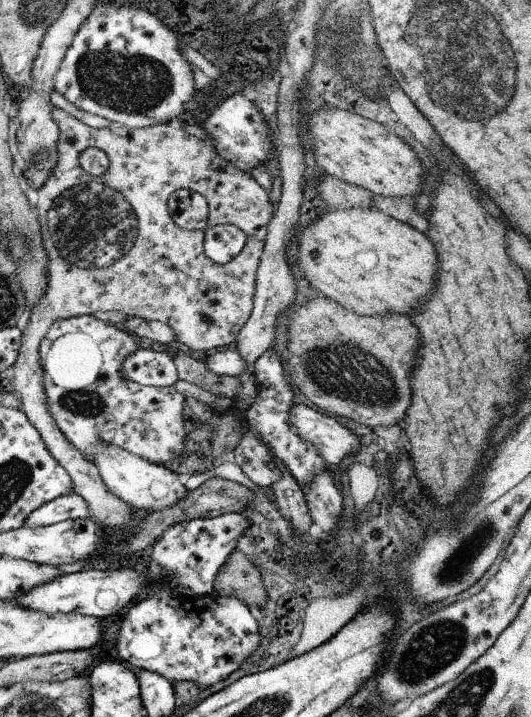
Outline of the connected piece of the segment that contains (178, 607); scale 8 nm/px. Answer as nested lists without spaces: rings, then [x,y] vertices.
[[[152,586],[124,609],[122,626],[116,642],[121,661],[130,663],[138,669],[158,674],[173,686],[179,681],[191,681],[202,689],[226,679],[240,669],[240,664],[244,660],[248,660],[256,652],[260,644],[258,622],[254,620],[254,612],[239,599],[220,597],[215,594],[174,598],[170,591],[170,588],[164,586]]]

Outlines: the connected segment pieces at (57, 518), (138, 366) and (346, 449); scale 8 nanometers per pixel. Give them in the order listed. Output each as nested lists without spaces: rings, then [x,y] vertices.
[[[74,492],[40,506],[30,514],[25,526],[30,529],[54,525],[69,519],[91,519],[87,503]]]
[[[148,344],[126,358],[123,363],[125,377],[140,385],[150,387],[174,387],[179,381],[172,358],[164,352],[155,352]]]
[[[303,400],[292,406],[288,420],[298,438],[310,442],[310,446],[314,444],[318,456],[322,456],[328,465],[339,464],[344,458],[356,454],[362,446],[344,424],[310,408]]]

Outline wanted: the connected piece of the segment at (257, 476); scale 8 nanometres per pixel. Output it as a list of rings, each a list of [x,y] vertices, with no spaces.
[[[246,434],[233,451],[234,463],[238,464],[242,472],[259,487],[270,487],[280,480],[280,470],[276,466],[274,456],[270,450],[260,444],[256,437]]]

